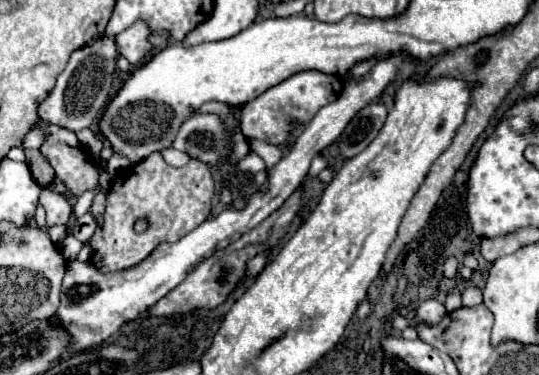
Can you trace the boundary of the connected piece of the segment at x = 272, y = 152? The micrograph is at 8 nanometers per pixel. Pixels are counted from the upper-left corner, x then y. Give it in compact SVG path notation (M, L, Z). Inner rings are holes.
M251 140L249 144L251 144L251 150L265 160L267 168L271 168L273 164L279 162L279 158L281 158L281 148L279 146L271 146L269 142L259 142L259 140Z

